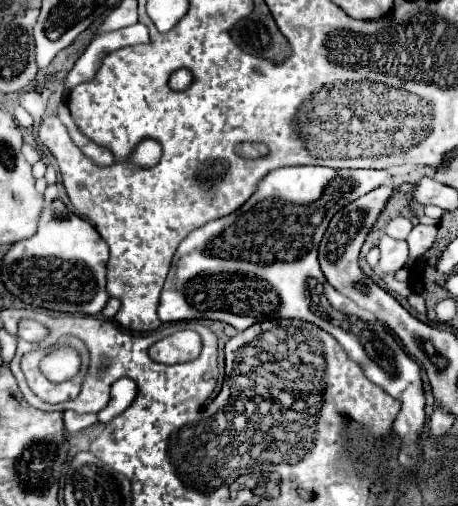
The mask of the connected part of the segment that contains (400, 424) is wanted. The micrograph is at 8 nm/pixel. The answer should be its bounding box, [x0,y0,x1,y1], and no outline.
[159,167,425,465]

